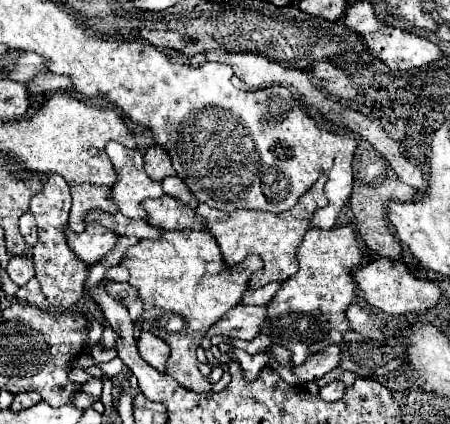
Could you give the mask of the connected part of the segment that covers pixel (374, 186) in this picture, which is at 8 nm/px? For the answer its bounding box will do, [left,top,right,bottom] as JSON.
[350,157,416,259]

